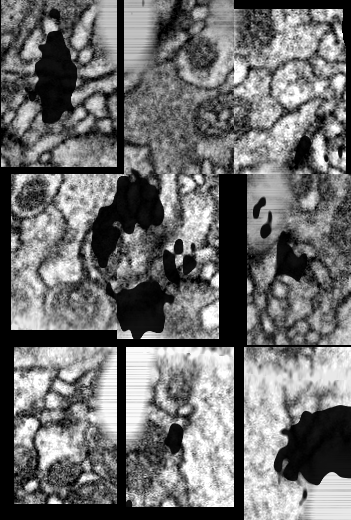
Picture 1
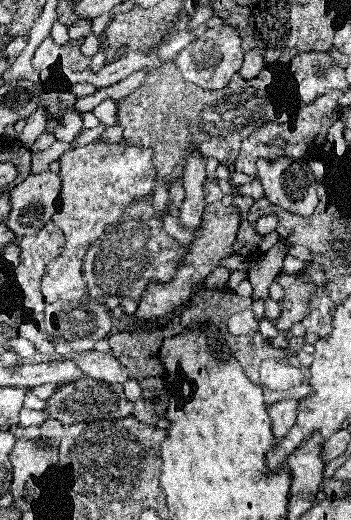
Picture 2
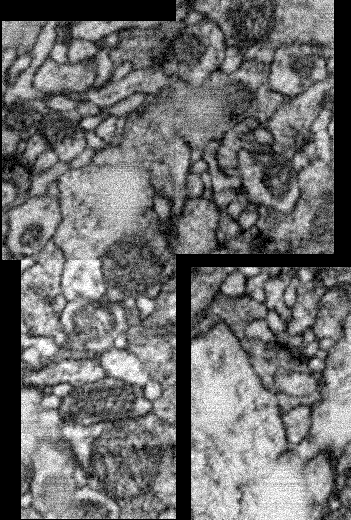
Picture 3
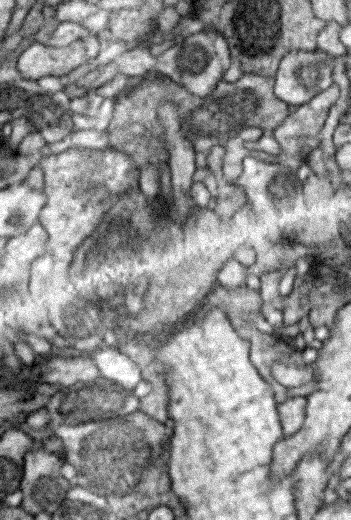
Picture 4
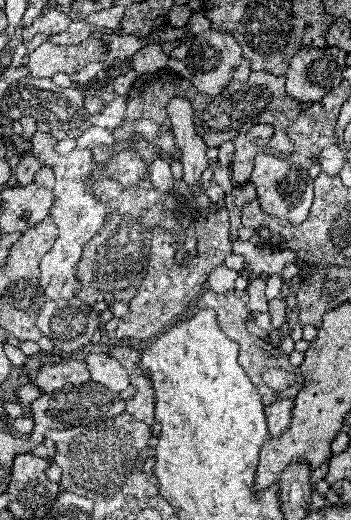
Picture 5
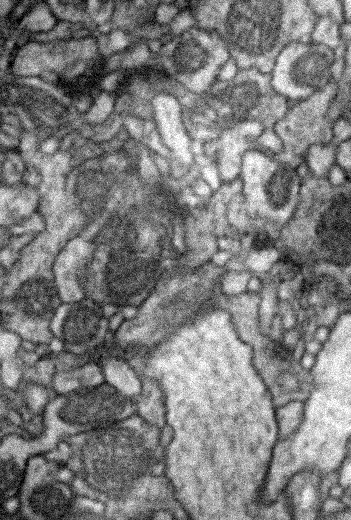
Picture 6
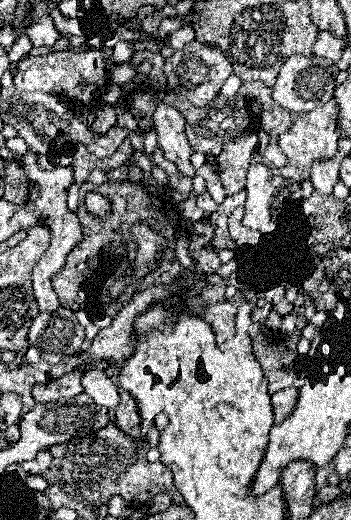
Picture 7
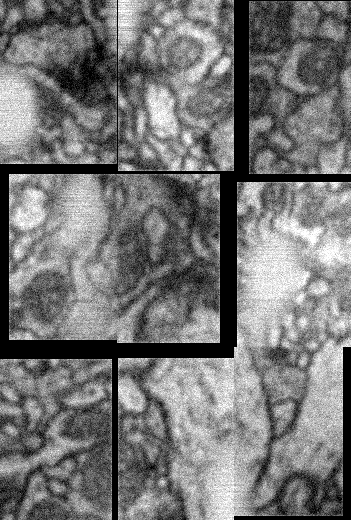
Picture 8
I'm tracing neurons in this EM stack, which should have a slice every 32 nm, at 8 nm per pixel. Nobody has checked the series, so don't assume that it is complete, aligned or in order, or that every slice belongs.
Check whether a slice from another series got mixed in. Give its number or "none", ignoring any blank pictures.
none

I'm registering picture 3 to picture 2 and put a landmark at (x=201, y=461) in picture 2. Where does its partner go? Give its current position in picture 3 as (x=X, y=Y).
(x=216, y=468)

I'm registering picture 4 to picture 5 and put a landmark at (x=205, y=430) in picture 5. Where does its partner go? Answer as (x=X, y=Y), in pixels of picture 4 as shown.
(x=217, y=427)

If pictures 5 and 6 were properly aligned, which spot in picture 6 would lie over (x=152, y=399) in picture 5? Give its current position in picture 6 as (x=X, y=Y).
(x=165, y=401)

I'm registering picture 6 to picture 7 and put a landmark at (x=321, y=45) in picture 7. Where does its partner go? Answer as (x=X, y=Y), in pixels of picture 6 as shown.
(x=318, y=32)

